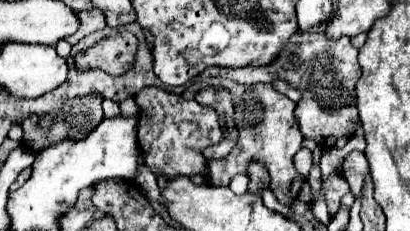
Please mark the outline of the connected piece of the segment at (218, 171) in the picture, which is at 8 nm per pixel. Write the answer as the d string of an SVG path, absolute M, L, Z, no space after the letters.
M198 78L184 92L184 98L194 98L202 88L210 88L210 86L226 88L232 94L238 142L226 158L212 160L212 162L208 160L208 166L206 166L208 182L214 186L228 186L236 174L246 174L250 160L260 160L270 172L270 178L272 178L270 188L272 188L274 196L278 198L278 202L288 206L298 196L298 190L304 184L304 180L300 178L300 174L296 172L294 162L292 162L292 156L300 150L300 142L304 140L304 136L298 128L298 120L294 116L296 104L290 98L286 98L284 94L280 94L278 90L274 90L274 86L270 86L270 84L248 84L246 86L246 84L232 82L228 78Z

